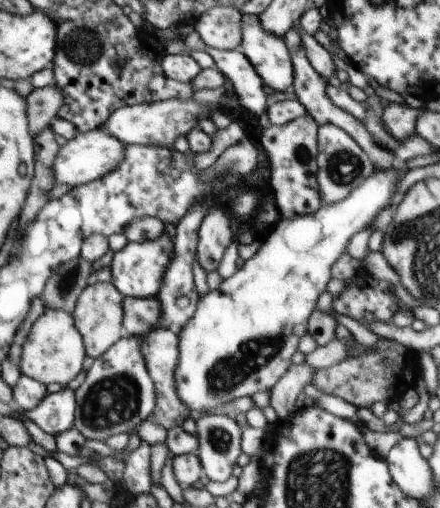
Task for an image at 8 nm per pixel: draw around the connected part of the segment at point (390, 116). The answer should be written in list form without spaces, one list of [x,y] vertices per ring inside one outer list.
[[[394,102],[384,108],[382,123],[384,129],[392,135],[392,139],[404,141],[410,135],[416,134],[416,120],[418,110],[408,105],[399,105]]]

